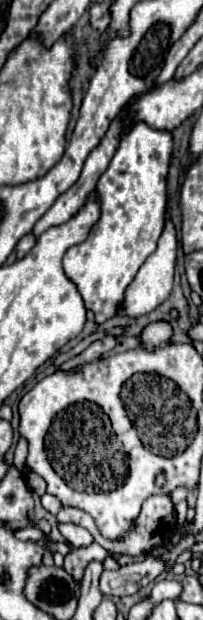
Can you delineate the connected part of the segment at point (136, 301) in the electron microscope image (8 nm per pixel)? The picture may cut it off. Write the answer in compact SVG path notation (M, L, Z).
M167 216L165 230L163 230L163 234L159 238L157 250L145 260L145 264L139 268L135 280L131 282L131 286L125 292L125 302L121 306L123 314L133 316L133 318L149 314L149 312L153 312L157 306L161 306L169 298L169 294L173 290L173 276L175 276L175 250L177 250L175 228L173 228L173 224L169 222L169 216Z

